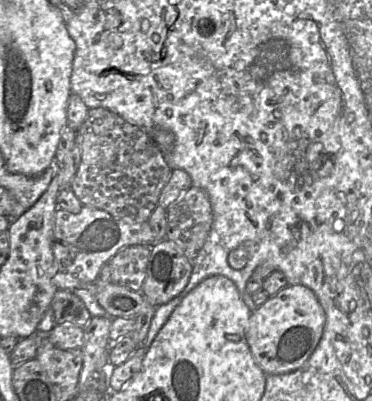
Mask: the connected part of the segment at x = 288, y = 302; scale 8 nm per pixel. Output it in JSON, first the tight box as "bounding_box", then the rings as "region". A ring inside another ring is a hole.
{"bounding_box":[246,284,326,375],"region":[[[289,284],[252,312],[246,326],[251,353],[266,375],[300,368],[317,347],[326,324],[325,310],[316,293],[303,284]]]}

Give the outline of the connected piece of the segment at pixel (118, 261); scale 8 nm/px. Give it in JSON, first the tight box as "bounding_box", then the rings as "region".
{"bounding_box":[109,245,151,292],"region":[[[132,245],[118,251],[109,261],[111,282],[141,292],[151,245]]]}

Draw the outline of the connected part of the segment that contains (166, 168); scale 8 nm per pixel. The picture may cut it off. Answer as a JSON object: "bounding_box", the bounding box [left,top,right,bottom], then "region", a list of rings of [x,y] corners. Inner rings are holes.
{"bounding_box":[71,107,172,223],"region":[[[102,107],[90,108],[77,133],[81,136],[81,162],[71,183],[71,190],[83,205],[106,210],[127,223],[146,222],[158,206],[159,196],[172,169],[158,146],[142,128]]]}

